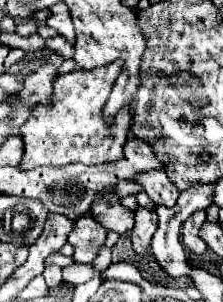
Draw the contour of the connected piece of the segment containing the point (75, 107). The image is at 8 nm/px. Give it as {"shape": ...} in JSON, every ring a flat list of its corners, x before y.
{"shape":[[115,60,109,66,61,74,55,80,55,106,51,108,51,114,47,114,47,110,35,110,27,120,27,126,23,126,25,156,19,168,31,170,37,166,67,166,77,162,91,166,123,158,123,144,129,136,133,118,131,106,123,106,115,116,115,138,109,136,109,128,103,120,103,106,111,94,115,78,121,74,121,68,123,62]]}

